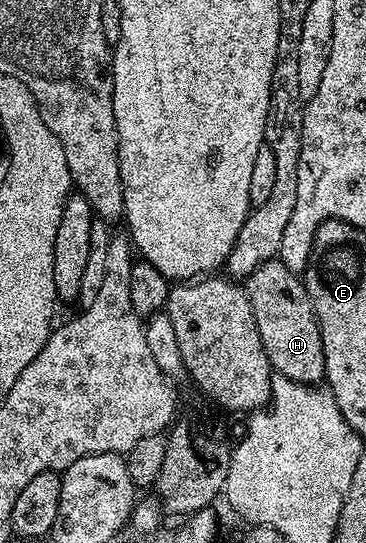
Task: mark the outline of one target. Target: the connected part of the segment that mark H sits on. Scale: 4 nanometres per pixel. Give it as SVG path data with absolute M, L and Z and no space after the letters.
M274 257L262 262L245 279L245 289L272 371L307 386L322 383L325 352L321 348L321 328L317 324L317 316L313 312L313 304L309 300L309 292L303 286L302 277L296 271L285 268L285 264Z

